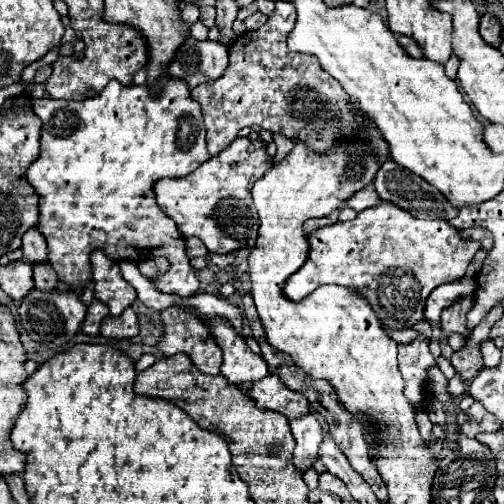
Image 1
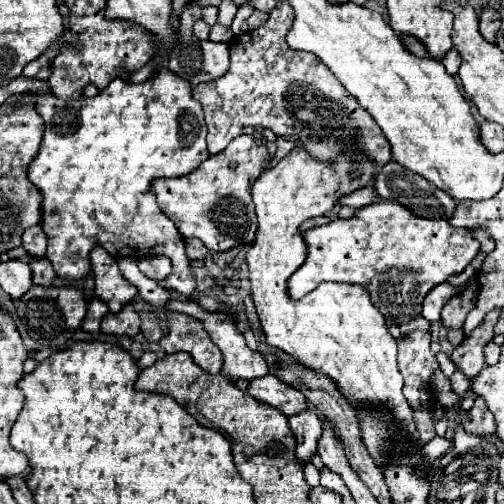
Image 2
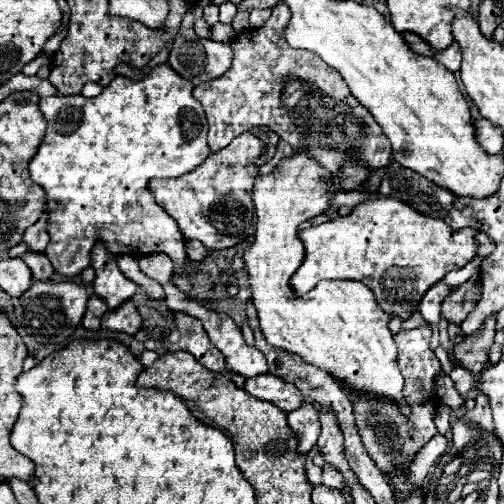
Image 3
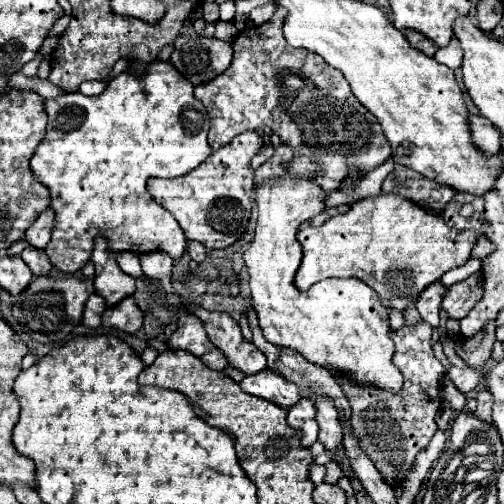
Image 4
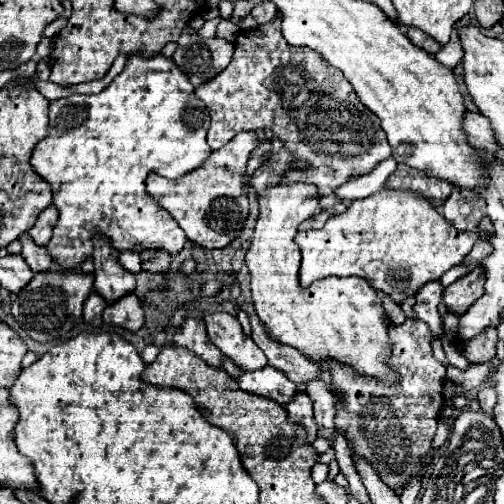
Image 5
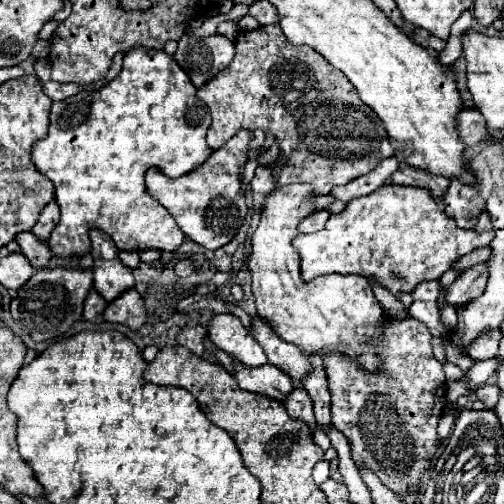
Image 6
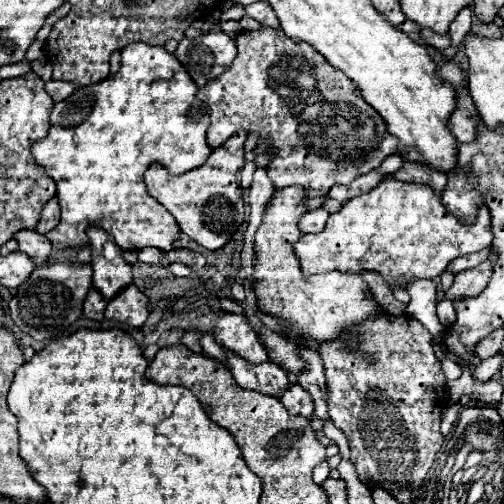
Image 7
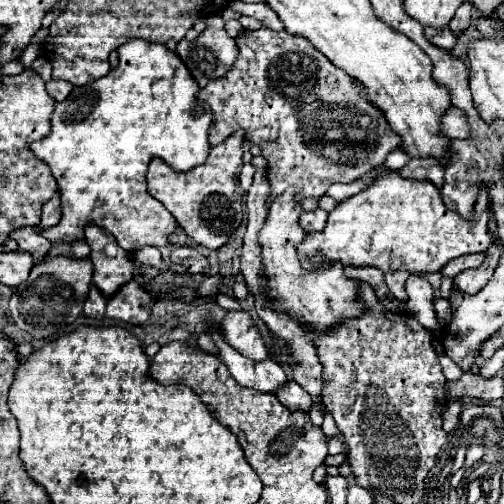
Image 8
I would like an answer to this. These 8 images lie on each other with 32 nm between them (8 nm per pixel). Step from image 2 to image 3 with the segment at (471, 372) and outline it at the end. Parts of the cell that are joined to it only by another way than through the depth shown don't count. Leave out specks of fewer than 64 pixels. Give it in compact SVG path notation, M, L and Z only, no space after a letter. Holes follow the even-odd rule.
M488 318L480 332L466 336L460 344L454 346L454 360L460 362L468 372L480 374L484 370L488 362L488 348L494 342L494 326L494 318Z

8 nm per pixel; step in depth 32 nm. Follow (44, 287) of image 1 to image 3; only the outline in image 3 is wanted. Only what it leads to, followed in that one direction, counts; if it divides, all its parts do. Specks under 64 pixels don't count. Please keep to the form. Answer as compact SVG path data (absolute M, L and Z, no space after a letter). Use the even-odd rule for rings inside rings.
M26 252L26 254L24 254L24 260L26 260L28 268L32 270L34 280L48 282L48 280L54 276L54 268L52 268L50 260L48 260L44 254L30 254L30 252Z

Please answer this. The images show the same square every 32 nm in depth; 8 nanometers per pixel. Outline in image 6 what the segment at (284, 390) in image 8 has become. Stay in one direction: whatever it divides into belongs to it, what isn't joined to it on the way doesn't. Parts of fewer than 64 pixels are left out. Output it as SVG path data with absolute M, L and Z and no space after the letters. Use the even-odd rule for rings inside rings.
M294 388L292 394L288 394L288 400L284 402L286 412L294 420L304 420L310 426L310 432L316 432L316 422L314 422L314 412L312 412L312 400L304 388Z

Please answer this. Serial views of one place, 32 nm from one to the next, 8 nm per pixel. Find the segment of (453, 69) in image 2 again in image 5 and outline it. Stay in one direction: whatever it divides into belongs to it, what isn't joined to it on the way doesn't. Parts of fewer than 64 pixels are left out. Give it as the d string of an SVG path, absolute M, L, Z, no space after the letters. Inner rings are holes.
M456 28L452 30L450 42L448 42L444 48L440 48L434 58L436 58L440 64L448 66L448 68L456 68L456 66L460 64L460 60L462 60L462 46L460 46L460 38L458 38L458 30L456 30Z

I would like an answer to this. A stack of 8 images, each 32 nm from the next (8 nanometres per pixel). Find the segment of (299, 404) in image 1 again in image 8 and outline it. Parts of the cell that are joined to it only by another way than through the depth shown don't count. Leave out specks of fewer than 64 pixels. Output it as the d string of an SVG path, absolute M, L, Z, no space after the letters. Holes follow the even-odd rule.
M212 326L208 332L212 334L216 346L220 348L220 360L228 366L232 378L240 386L276 394L276 388L280 388L280 384L284 384L284 380L288 380L282 366L278 362L274 362L272 358L268 358L266 362L254 362L254 360L238 354L232 346L228 348L228 344L224 342L224 338L216 326Z

